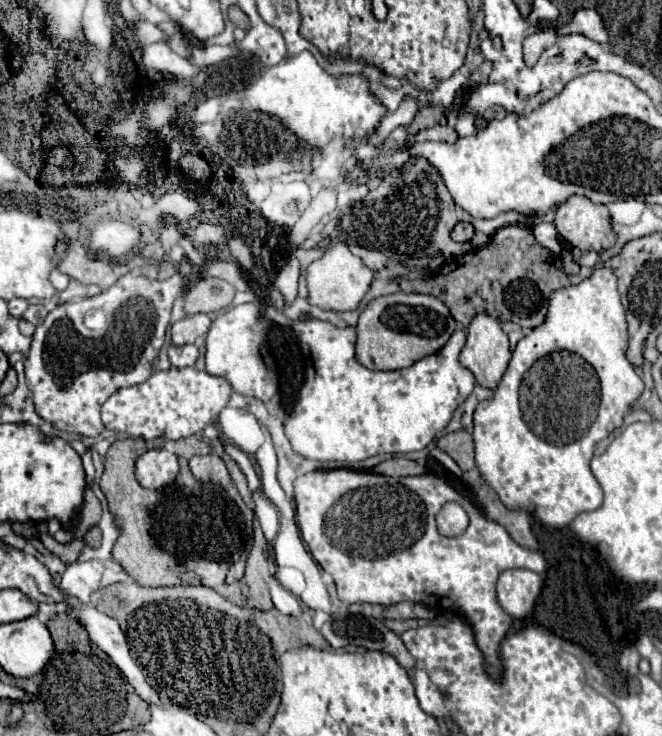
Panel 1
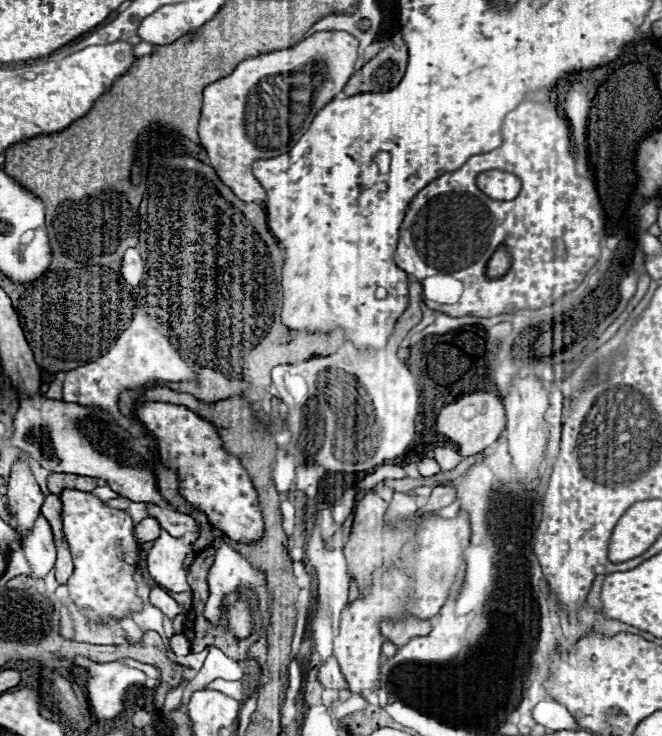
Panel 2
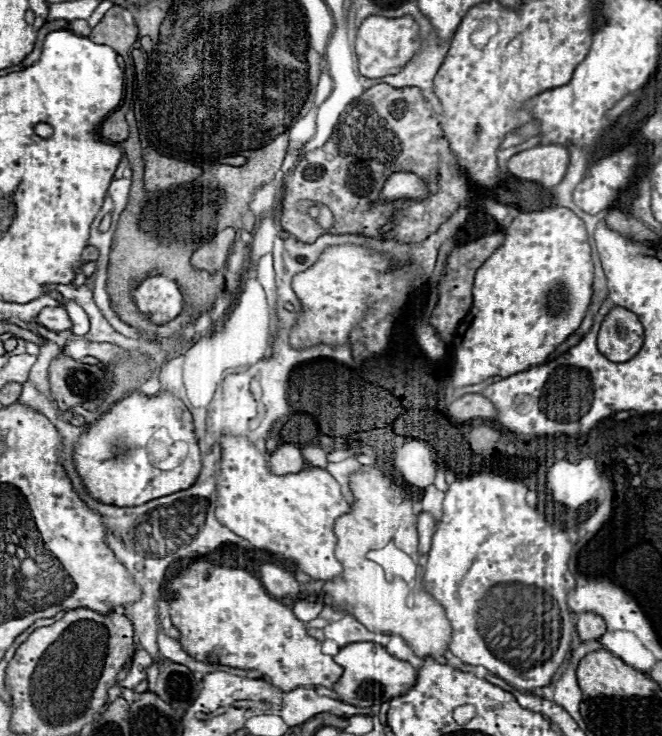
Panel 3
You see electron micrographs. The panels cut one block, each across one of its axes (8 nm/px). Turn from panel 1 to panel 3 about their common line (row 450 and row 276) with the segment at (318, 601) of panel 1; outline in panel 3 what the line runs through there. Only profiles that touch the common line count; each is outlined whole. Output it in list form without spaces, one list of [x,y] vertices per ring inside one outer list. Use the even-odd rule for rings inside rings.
[[[266,254],[264,258],[260,258],[258,264],[258,282],[264,286],[266,296],[268,296],[268,304],[272,308],[272,314],[276,314],[276,282],[274,282],[274,268],[272,268],[272,256]]]

